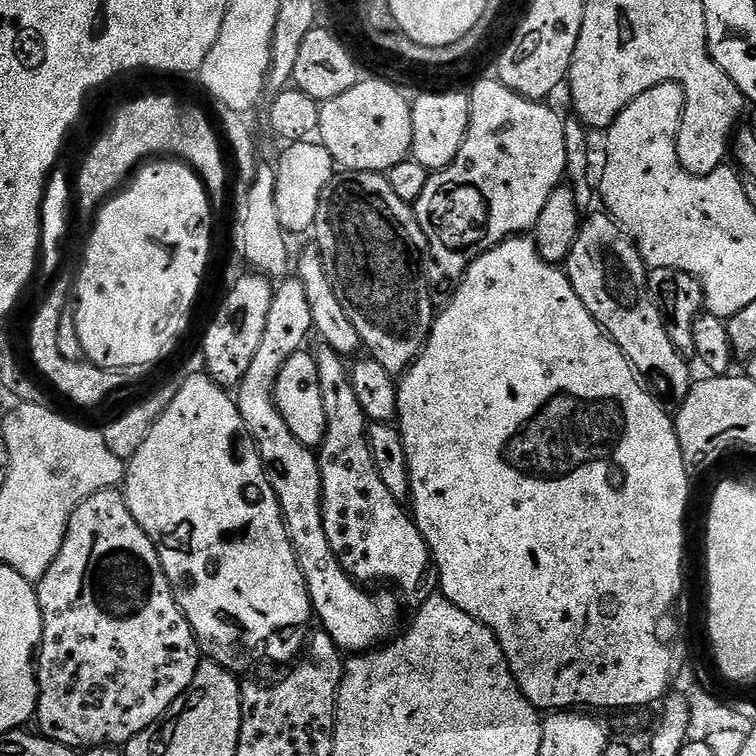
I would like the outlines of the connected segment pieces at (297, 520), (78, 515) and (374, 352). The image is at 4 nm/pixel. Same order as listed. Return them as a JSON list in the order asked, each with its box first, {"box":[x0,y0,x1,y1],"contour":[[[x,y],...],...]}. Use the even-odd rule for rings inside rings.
[{"box":[234,278,400,654],"contour":[[[284,278],[275,285],[272,293],[270,315],[266,318],[266,334],[262,334],[262,343],[258,346],[258,354],[254,354],[254,362],[250,362],[250,370],[246,370],[246,378],[235,389],[234,399],[242,414],[242,422],[246,422],[248,433],[256,440],[256,449],[264,463],[270,486],[280,503],[284,515],[284,525],[288,528],[288,537],[296,551],[298,566],[306,578],[308,593],[312,599],[312,610],[319,627],[334,638],[334,642],[348,654],[363,654],[377,646],[384,646],[397,635],[396,627],[400,624],[400,604],[392,596],[371,596],[371,591],[365,590],[357,581],[349,576],[346,569],[340,565],[330,542],[326,538],[324,519],[322,518],[322,474],[317,453],[308,448],[290,430],[286,418],[276,405],[276,379],[286,366],[286,362],[296,352],[305,347],[308,335],[313,335],[312,311],[310,298],[303,280],[299,278]]]},{"box":[34,487,202,750],"contour":[[[119,487],[90,494],[90,498],[86,498],[86,502],[82,502],[78,510],[74,510],[68,523],[66,538],[62,542],[62,550],[58,552],[58,558],[54,560],[50,570],[35,585],[35,590],[36,597],[40,600],[40,608],[44,612],[44,636],[40,639],[38,649],[40,697],[36,703],[34,720],[35,723],[40,723],[39,731],[49,740],[77,750],[127,745],[128,741],[142,734],[142,730],[163,720],[172,709],[174,701],[186,691],[190,682],[194,682],[194,674],[202,662],[200,645],[196,643],[196,635],[192,632],[190,622],[184,617],[184,612],[172,593],[172,584],[168,581],[155,542],[145,534],[142,526],[138,526],[134,514],[130,514],[124,493]]]},{"box":[314,170,434,374],"contour":[[[344,170],[339,174],[333,175],[331,182],[326,186],[326,190],[322,194],[322,202],[318,202],[318,218],[316,219],[314,235],[316,235],[316,240],[314,240],[315,247],[319,248],[322,258],[326,262],[326,270],[328,271],[330,282],[334,286],[334,294],[338,294],[338,302],[342,302],[342,310],[346,310],[346,315],[350,317],[350,322],[354,322],[354,327],[358,329],[361,345],[366,349],[367,355],[381,363],[388,372],[393,374],[407,372],[415,360],[420,357],[420,351],[426,346],[428,336],[432,333],[432,322],[434,319],[434,311],[432,312],[432,284],[428,281],[428,264],[430,268],[428,239],[426,234],[422,234],[422,226],[416,217],[415,207],[402,202],[402,198],[398,198],[398,194],[394,194],[394,189],[390,186],[385,173],[350,172]]]}]

